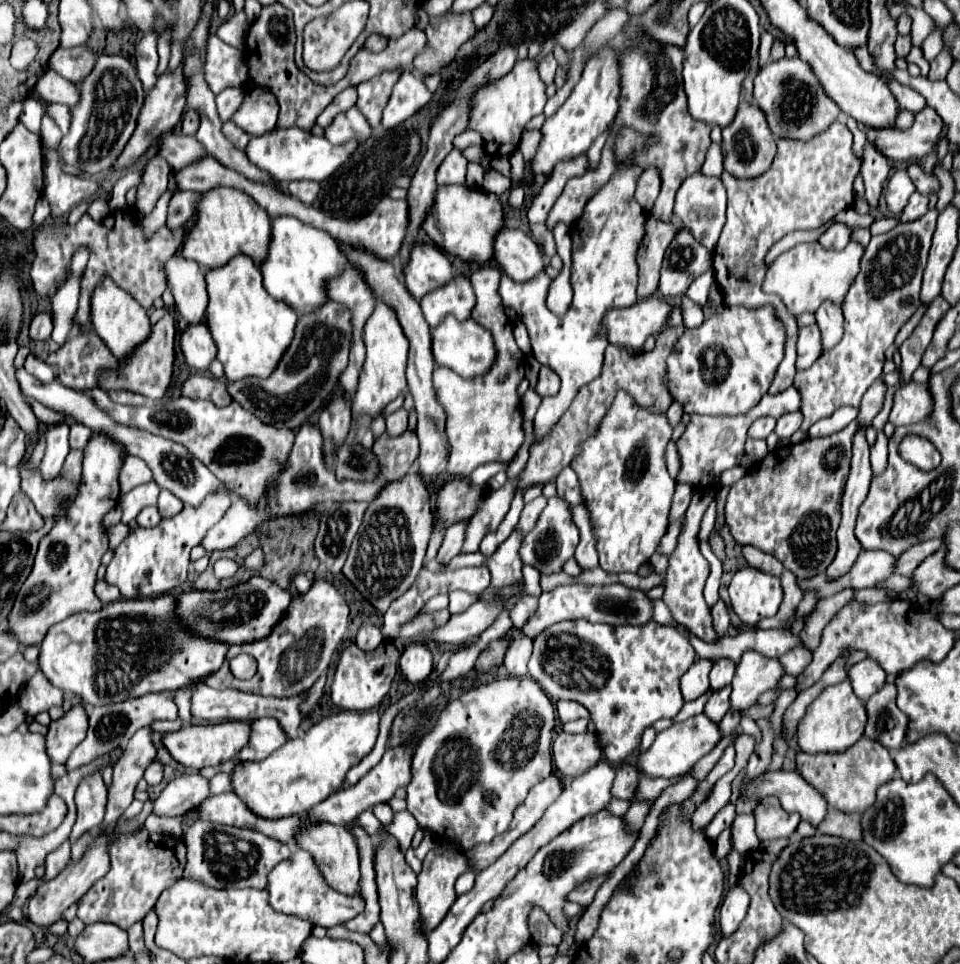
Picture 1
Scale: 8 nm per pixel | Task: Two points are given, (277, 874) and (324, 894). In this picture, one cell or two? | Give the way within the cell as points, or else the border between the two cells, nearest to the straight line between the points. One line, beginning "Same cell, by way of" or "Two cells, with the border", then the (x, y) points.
Same cell, by way of (301, 881)

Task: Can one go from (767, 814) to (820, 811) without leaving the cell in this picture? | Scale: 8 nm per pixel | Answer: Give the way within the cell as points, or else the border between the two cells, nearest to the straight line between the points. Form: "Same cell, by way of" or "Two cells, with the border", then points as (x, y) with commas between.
Two cells, with the border (766, 799), (767, 796), (776, 796), (780, 800), (782, 807), (786, 811), (796, 812), (801, 818)

